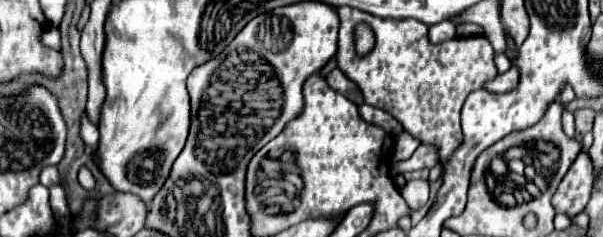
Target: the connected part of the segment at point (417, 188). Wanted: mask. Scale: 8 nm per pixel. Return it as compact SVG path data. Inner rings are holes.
M408 181L402 189L400 195L404 197L406 205L416 211L428 201L428 181Z

